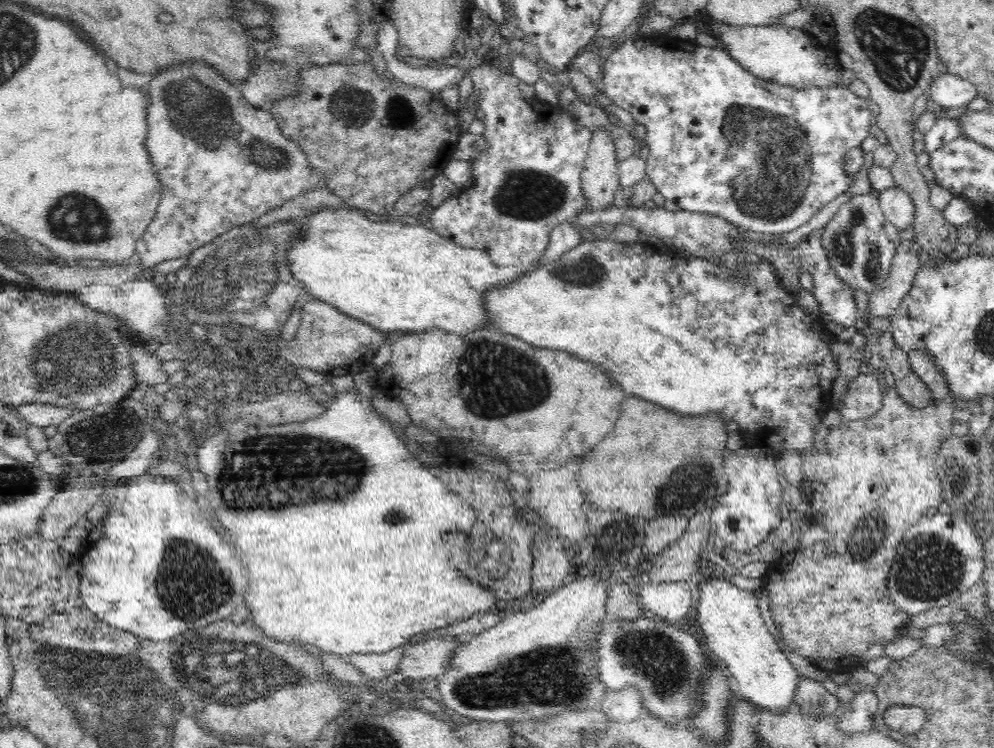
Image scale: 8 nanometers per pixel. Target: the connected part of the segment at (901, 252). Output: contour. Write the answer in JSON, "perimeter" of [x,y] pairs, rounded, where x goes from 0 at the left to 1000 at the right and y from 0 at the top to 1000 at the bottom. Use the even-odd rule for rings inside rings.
{"perimeter":[[[909,320],[903,328],[889,382],[874,394],[874,420],[877,426],[896,422],[907,406],[924,361],[929,356],[926,338],[927,329],[922,321]]]}

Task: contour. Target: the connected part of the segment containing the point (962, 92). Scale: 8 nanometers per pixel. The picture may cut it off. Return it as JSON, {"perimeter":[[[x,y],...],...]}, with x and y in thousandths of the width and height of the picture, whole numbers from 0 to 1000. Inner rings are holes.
{"perimeter":[[[955,98],[946,99],[946,102],[936,112],[934,127],[935,132],[943,140],[947,140],[952,150],[966,148],[967,144],[972,144],[978,134],[984,130],[980,112],[974,111],[974,107],[969,107]]]}

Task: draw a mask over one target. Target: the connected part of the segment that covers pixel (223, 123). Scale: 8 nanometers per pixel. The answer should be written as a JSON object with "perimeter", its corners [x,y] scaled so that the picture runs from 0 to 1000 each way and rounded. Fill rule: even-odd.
{"perimeter":[[[179,86],[155,99],[149,128],[153,134],[149,144],[149,203],[163,245],[157,291],[137,324],[137,348],[149,358],[165,348],[185,345],[233,303],[264,291],[270,281],[286,275],[308,254],[329,247],[327,234],[312,223],[302,194],[286,182],[275,154],[241,131],[241,120],[211,87]]]}

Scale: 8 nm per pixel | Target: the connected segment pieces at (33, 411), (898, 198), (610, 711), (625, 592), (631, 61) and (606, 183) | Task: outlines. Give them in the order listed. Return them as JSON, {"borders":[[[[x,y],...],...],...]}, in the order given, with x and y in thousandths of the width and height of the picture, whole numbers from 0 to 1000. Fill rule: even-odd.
{"borders":[[[[28,539],[16,545],[11,544],[11,548],[23,563],[40,572],[59,568],[74,549],[68,547],[68,544],[60,544],[48,539]]],[[[901,249],[885,257],[883,265],[893,297],[905,309],[918,302],[921,293],[921,275],[918,263],[911,255]]],[[[636,917],[626,925],[616,922],[607,936],[604,951],[620,967],[633,967],[649,956],[644,925]]],[[[615,777],[611,790],[610,821],[615,828],[638,829],[649,821],[642,807],[642,798],[636,781],[626,777]]],[[[637,41],[627,49],[626,60],[622,66],[616,64],[616,72],[606,84],[605,98],[605,120],[619,140],[632,148],[639,163],[647,167],[651,175],[648,191],[653,195],[654,203],[649,214],[650,234],[661,251],[661,257],[670,267],[679,270],[686,281],[723,289],[744,305],[767,313],[788,313],[809,302],[833,270],[855,253],[861,238],[850,227],[848,211],[853,201],[866,195],[868,187],[875,180],[875,168],[881,150],[873,132],[860,128],[851,114],[831,119],[795,118],[771,110],[745,91],[728,66],[712,64],[696,55],[672,52],[657,45],[640,48]]],[[[606,170],[595,175],[585,245],[588,263],[594,279],[609,279],[618,270],[618,259],[624,249],[623,214],[614,178]]]]}

